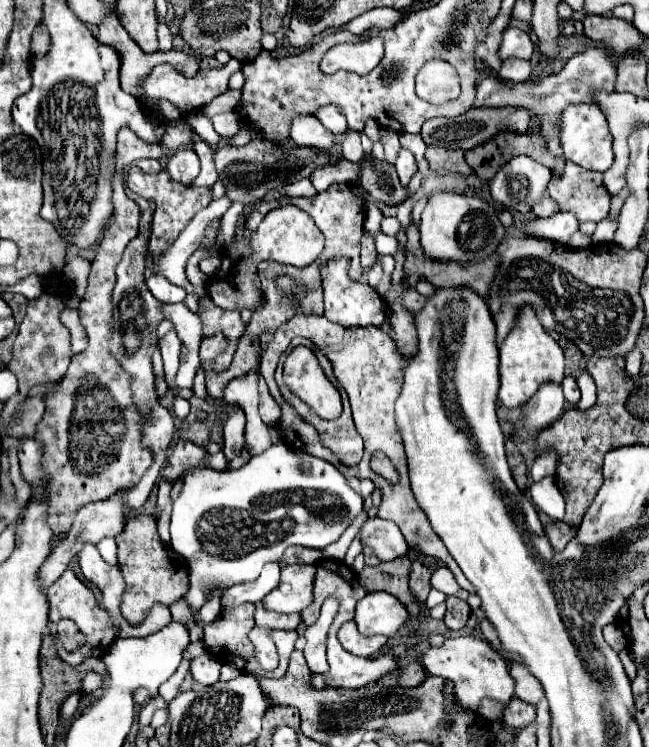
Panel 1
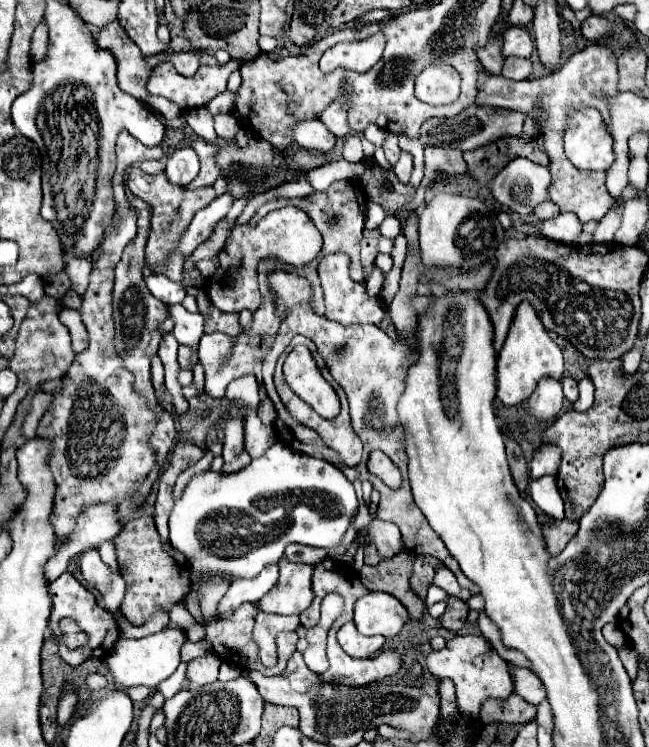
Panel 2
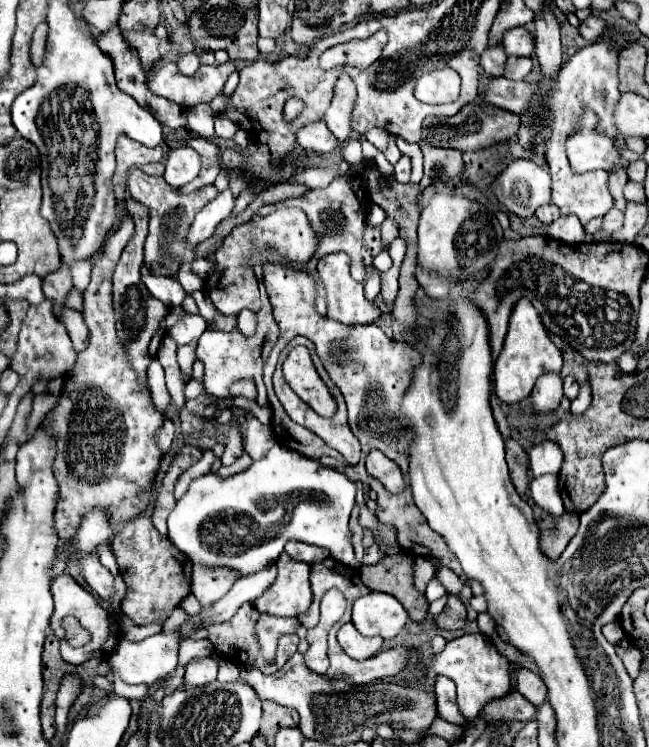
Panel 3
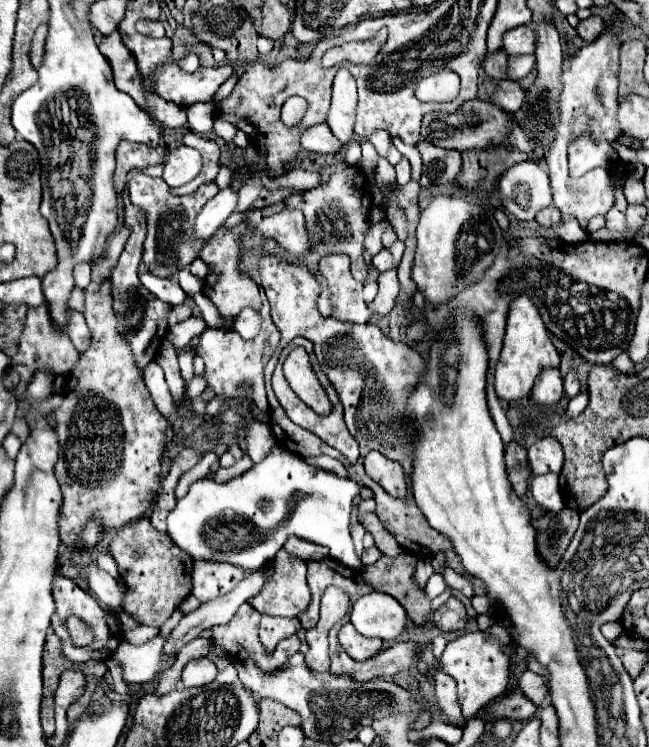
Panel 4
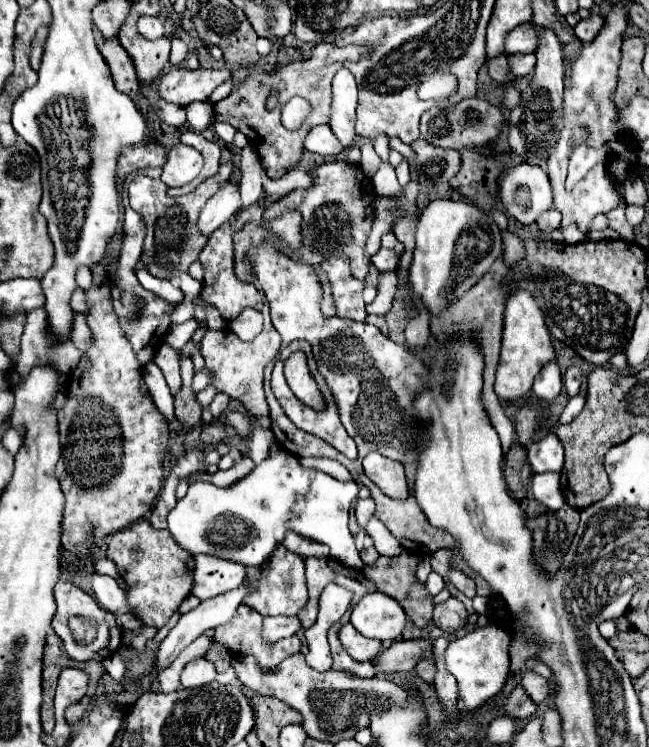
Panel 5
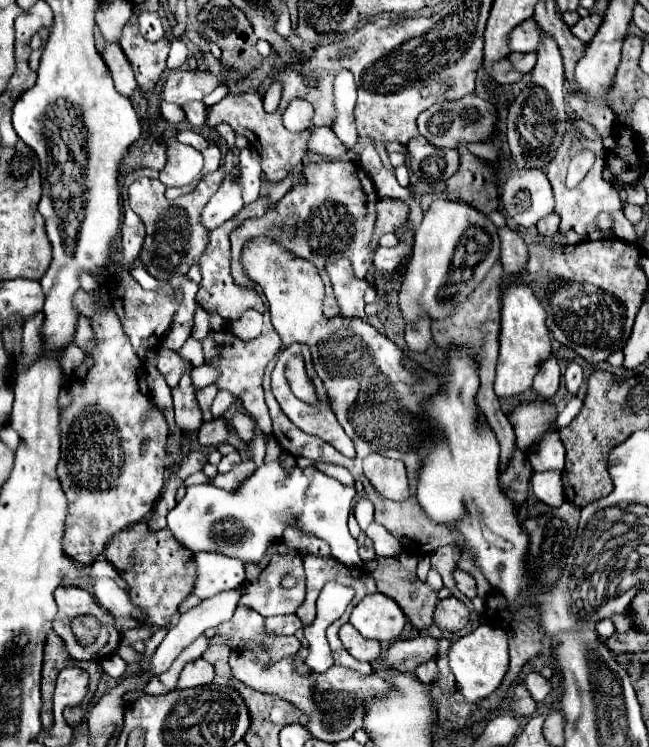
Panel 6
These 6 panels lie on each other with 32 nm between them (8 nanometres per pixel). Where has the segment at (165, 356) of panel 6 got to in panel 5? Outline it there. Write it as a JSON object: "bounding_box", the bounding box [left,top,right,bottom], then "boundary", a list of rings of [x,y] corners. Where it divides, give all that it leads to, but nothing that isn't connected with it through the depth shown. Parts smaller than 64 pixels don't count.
{"bounding_box":[154,344,182,392],"boundary":[[[162,344],[158,350],[156,350],[156,356],[154,356],[154,362],[156,366],[162,370],[168,386],[172,392],[178,392],[182,382],[180,382],[180,354],[170,348],[168,344]]]}

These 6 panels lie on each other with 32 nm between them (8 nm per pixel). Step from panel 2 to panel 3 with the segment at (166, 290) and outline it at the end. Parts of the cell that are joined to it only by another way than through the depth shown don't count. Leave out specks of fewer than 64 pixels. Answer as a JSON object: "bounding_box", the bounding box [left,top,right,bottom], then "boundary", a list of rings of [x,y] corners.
{"bounding_box":[142,272,186,306],"boundary":[[[144,272],[142,282],[144,282],[144,286],[150,290],[150,294],[154,298],[162,300],[168,306],[180,306],[184,302],[184,298],[186,298],[184,288],[178,282],[174,282],[172,278],[154,276],[150,272]]]}

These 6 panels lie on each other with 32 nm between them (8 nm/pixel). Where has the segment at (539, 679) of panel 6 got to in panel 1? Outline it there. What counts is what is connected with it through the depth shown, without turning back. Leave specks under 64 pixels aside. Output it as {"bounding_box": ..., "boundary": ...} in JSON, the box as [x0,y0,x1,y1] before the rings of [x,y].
{"bounding_box":[510,662,544,704],"boundary":[[[510,662],[510,676],[516,680],[516,696],[528,704],[538,704],[544,698],[542,684],[520,664]]]}

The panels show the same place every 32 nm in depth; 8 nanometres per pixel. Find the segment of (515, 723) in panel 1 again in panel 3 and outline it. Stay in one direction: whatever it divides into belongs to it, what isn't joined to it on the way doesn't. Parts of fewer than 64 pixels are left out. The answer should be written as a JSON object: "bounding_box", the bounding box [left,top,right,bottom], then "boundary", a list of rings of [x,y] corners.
{"bounding_box":[482,690,536,722],"boundary":[[[512,690],[508,696],[500,700],[488,702],[482,714],[486,722],[528,722],[534,716],[536,716],[536,706],[524,700],[524,696],[520,696],[520,692],[516,690]]]}

